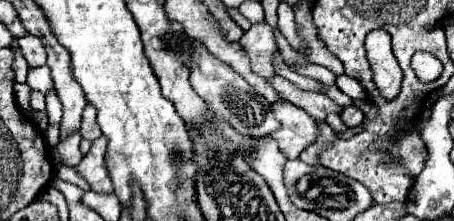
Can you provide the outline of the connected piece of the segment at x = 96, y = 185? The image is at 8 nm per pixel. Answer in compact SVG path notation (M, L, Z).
M100 137L92 143L92 149L88 155L84 155L84 159L74 167L78 175L82 175L90 189L102 195L110 195L112 193L112 181L108 177L106 165L104 165L104 151L106 151L106 139Z

